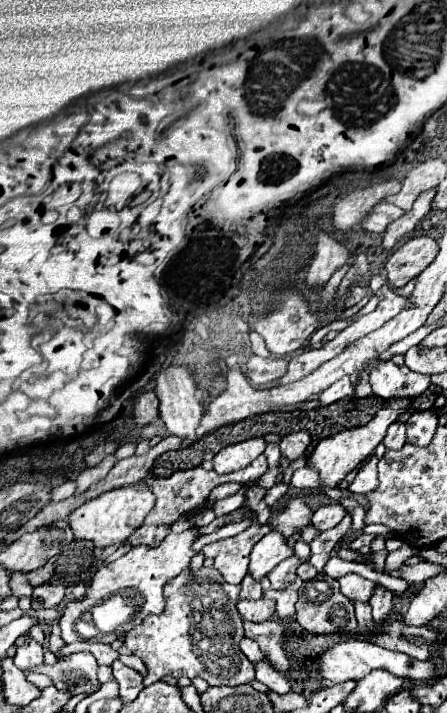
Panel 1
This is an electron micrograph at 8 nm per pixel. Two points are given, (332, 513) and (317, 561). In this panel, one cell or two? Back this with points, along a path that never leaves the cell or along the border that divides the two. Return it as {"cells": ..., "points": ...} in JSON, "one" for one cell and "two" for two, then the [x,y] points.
{"cells":"two","points":[[319,532],[326,532],[327,530],[334,528],[335,526],[337,526],[337,524],[340,524],[341,520],[343,520],[343,518],[348,514]]}

